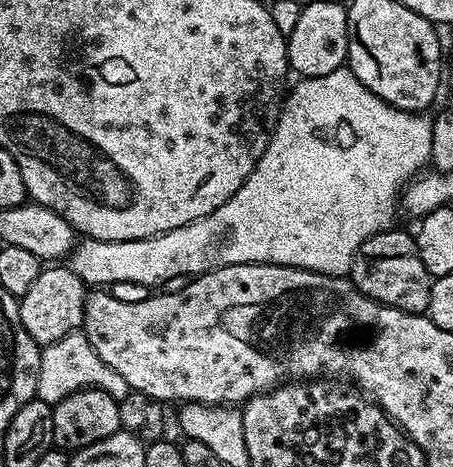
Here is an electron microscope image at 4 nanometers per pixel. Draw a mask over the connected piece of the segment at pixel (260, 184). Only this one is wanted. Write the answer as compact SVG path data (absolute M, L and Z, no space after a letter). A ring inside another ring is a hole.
M341 69L334 73L326 73L322 77L301 78L296 88L287 92L280 108L280 117L276 121L276 127L272 130L270 141L266 145L266 153L254 165L250 177L230 197L230 201L223 203L214 213L202 217L198 221L190 221L190 225L182 225L178 229L170 229L161 235L146 237L138 241L98 241L87 237L81 238L75 244L72 252L66 259L66 265L86 285L111 285L118 281L134 281L138 285L146 285L150 289L160 289L171 284L173 279L184 279L203 275L205 271L213 267L230 263L273 263L283 267L301 267L307 271L317 271L323 275L347 276L352 270L352 262L356 259L356 252L361 245L372 235L377 235L389 230L398 215L398 204L402 199L402 192L406 184L415 179L429 166L430 163L430 137L432 136L432 121L427 114L414 111L399 111L397 107L391 107L386 101L382 101L354 73L347 69Z

